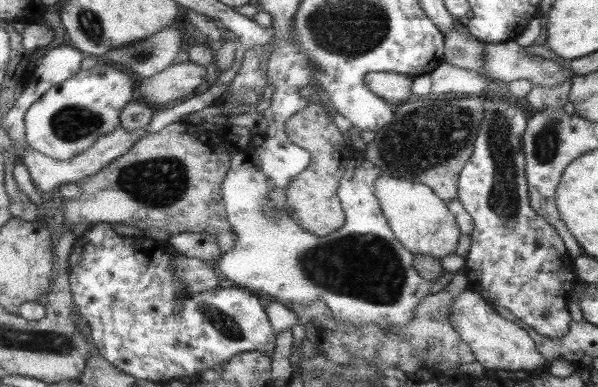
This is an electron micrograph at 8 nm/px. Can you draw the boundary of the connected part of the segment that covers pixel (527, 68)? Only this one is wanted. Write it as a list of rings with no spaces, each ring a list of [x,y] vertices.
[[[514,41],[488,43],[484,48],[485,72],[502,85],[524,79],[548,88],[573,78],[568,68],[540,56],[530,56]]]

